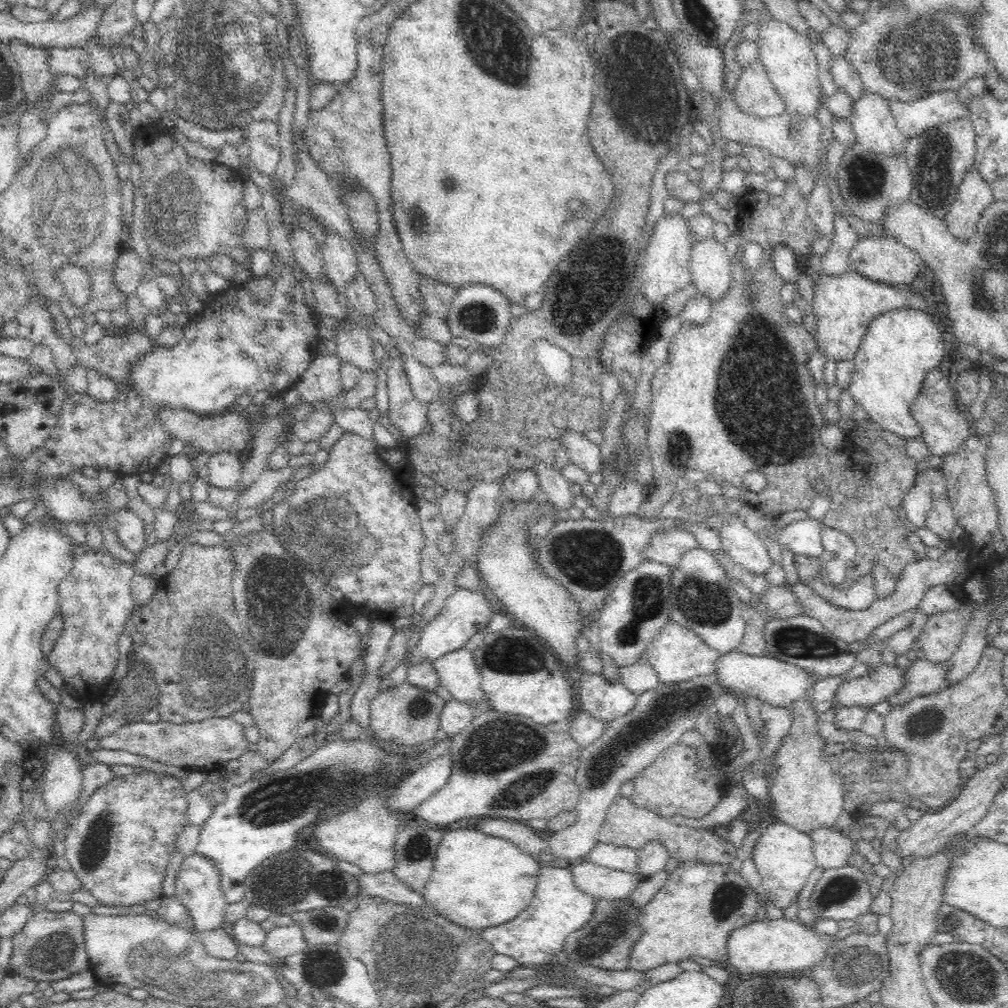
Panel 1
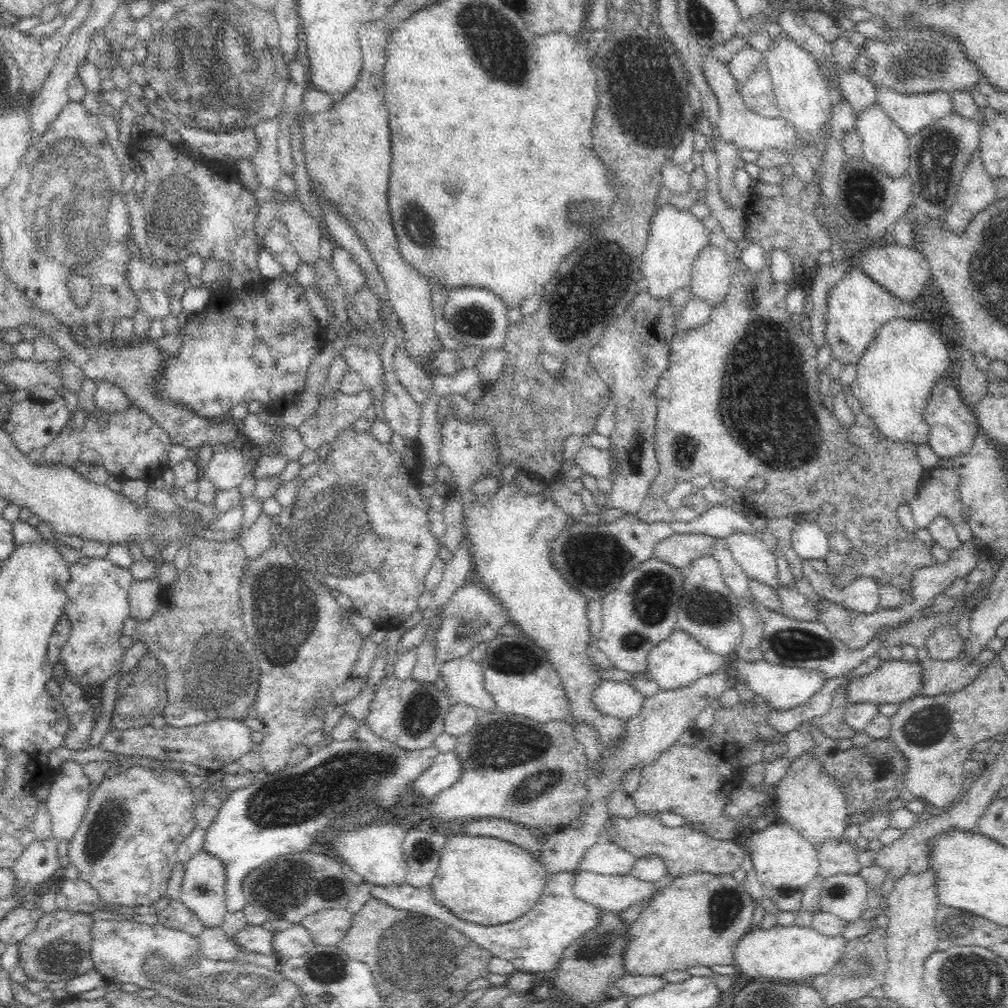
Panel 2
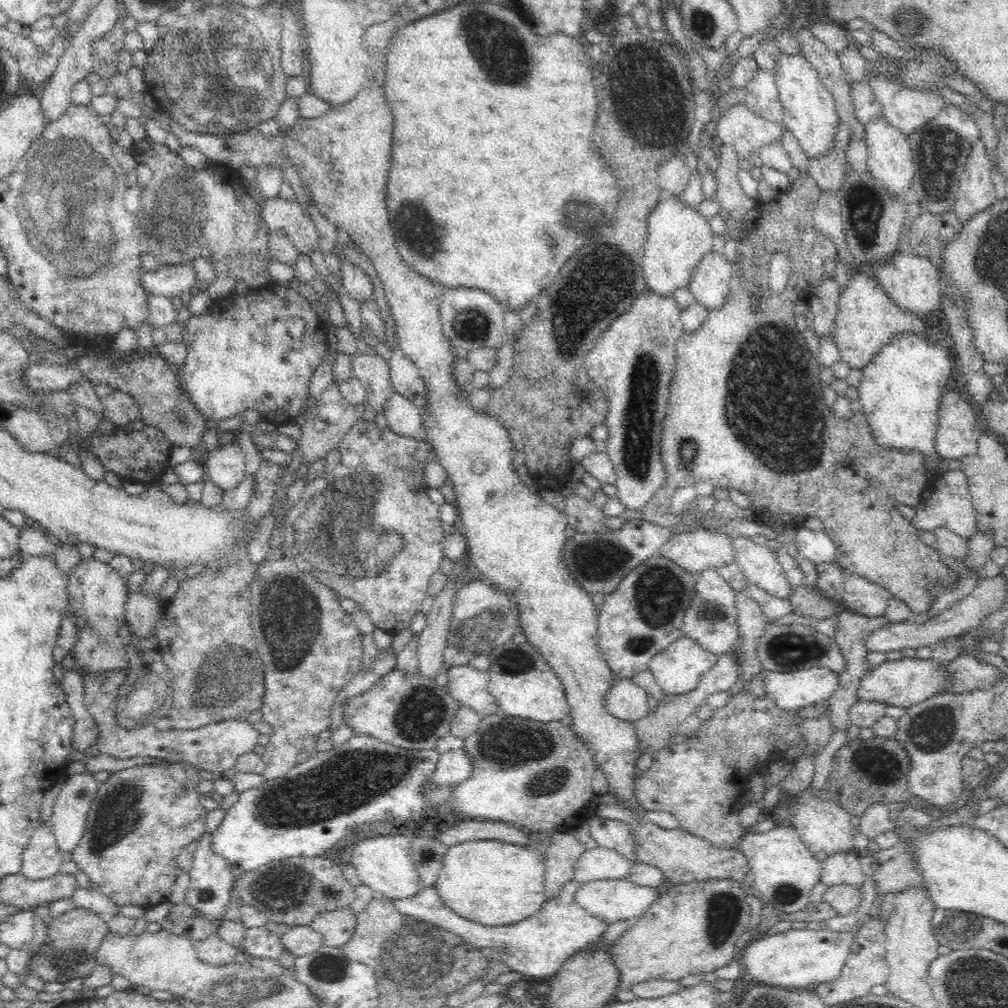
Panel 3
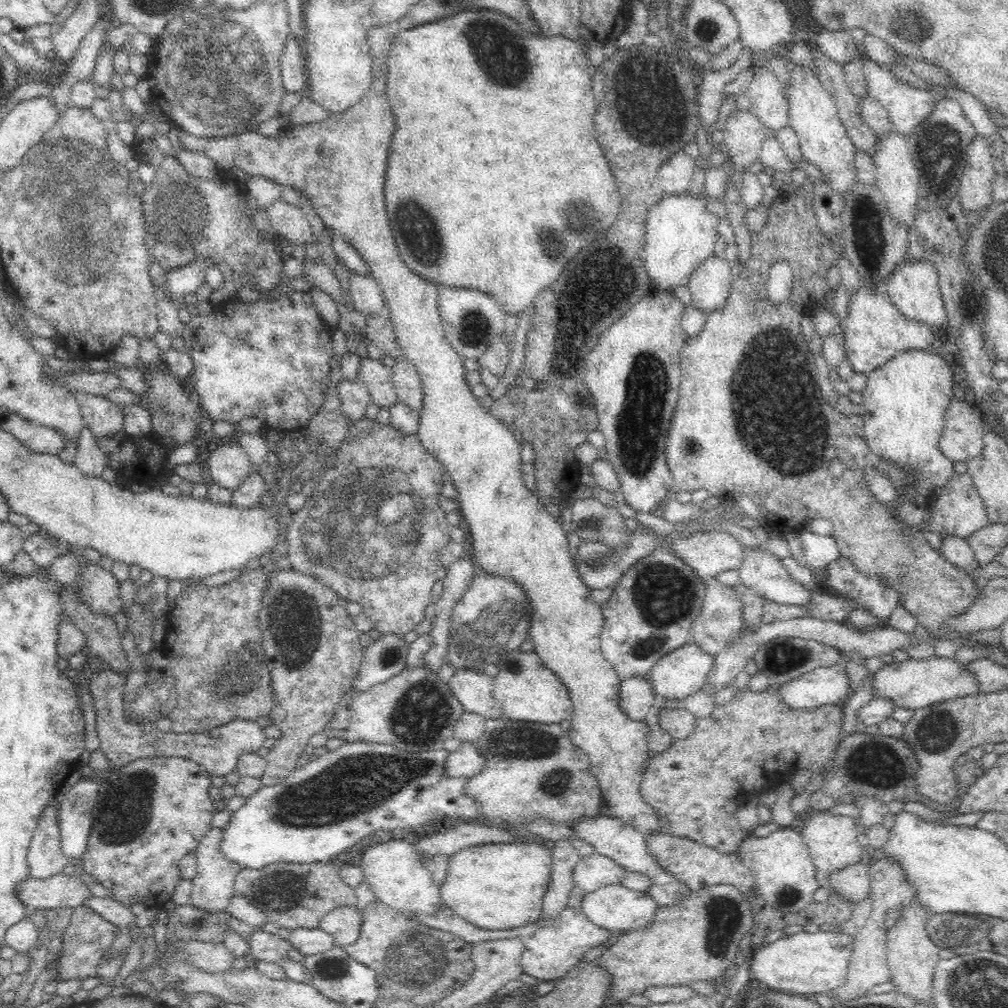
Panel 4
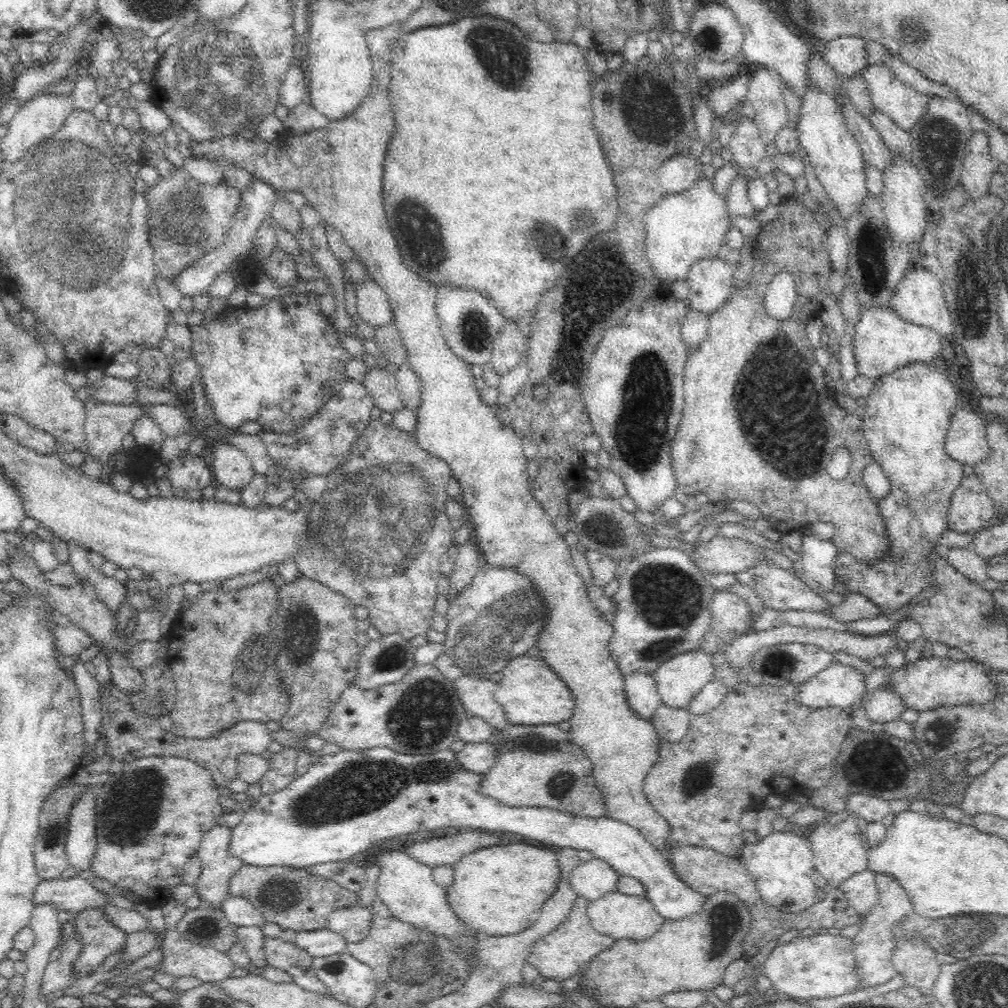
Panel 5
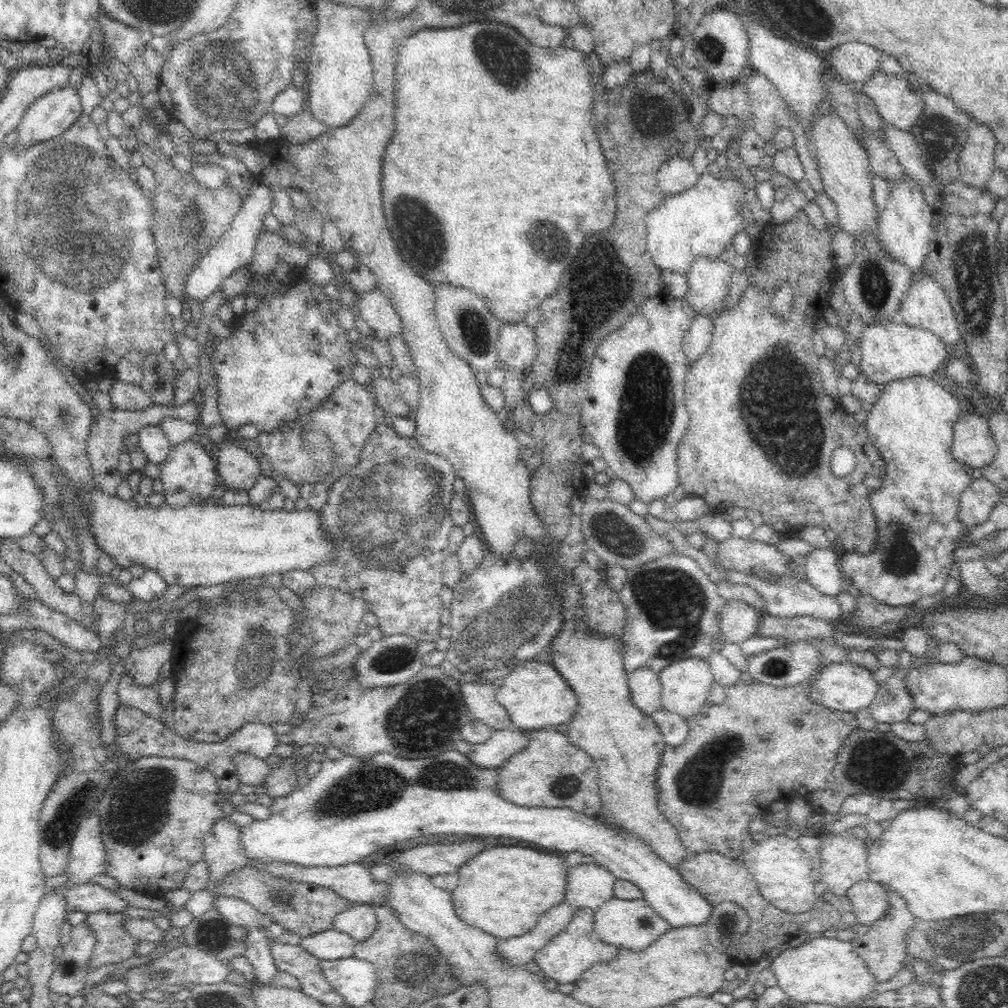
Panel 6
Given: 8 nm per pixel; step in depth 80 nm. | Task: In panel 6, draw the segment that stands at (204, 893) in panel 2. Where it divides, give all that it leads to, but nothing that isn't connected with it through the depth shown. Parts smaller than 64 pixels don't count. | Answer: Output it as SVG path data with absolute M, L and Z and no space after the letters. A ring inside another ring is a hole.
M228 816L218 819L204 840L203 861L208 863L210 871L208 889L214 890L214 884L222 876L246 867L249 860L242 843L242 828Z

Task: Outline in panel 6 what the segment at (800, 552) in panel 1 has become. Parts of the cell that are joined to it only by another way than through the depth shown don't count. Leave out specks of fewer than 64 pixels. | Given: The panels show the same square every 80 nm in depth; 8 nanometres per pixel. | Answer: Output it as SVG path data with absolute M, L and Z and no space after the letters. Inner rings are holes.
M815 548L807 554L806 580L826 596L837 597L847 586L839 568L840 552Z

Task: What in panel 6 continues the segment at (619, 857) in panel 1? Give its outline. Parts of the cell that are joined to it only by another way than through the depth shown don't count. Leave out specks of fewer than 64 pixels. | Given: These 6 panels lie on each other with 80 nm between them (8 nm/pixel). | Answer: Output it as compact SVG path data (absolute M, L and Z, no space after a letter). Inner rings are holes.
M582 863L569 868L567 874L566 901L573 916L587 910L596 912L613 897L616 877L596 863Z

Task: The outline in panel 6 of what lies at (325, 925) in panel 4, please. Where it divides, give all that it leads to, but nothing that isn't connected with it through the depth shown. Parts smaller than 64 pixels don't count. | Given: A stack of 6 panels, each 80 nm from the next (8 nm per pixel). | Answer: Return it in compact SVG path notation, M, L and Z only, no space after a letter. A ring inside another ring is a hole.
M352 906L334 918L333 928L349 934L356 942L364 942L376 932L378 918L370 906Z

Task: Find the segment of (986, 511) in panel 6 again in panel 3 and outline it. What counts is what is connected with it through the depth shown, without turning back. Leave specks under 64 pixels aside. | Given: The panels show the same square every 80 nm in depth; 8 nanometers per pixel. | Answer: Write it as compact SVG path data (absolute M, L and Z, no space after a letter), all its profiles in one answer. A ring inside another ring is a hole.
M946 471L943 475L932 479L926 486L921 496L921 501L915 505L915 514L911 520L913 525L920 531L934 532L938 527L946 527L950 532L969 539L977 532L978 511L972 504L968 477L961 471Z

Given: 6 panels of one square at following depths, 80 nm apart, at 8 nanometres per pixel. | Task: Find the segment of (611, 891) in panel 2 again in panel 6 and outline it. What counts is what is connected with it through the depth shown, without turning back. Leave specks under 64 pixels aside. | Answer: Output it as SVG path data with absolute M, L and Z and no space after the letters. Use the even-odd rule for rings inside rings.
M612 897L594 916L594 930L597 937L615 949L628 949L639 953L656 942L670 930L667 920L658 915L644 899L625 901Z

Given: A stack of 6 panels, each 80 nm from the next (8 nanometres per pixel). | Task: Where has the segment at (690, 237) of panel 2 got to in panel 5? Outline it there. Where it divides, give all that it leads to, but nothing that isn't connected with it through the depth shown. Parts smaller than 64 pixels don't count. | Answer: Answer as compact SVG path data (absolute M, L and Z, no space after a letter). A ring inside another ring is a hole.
M704 175L703 178L699 178L688 190L685 190L684 192L675 194L675 195L665 195L663 199L658 203L655 204L652 207L652 210L650 212L646 213L645 216L645 242L646 242L646 252L647 259L649 260L649 263L651 264L652 270L654 275L660 279L660 281L663 281L665 285L667 286L670 282L674 281L675 279L687 279L688 272L691 268L691 266L698 262L698 260L702 260L702 258L714 258L719 256L719 252L721 251L722 246L726 244L726 237L729 233L729 230L734 227L732 224L732 217L733 214L728 212L728 205L727 205L727 195L728 190L724 192L724 194L720 194L713 185L713 182L711 181L711 178L708 178Z

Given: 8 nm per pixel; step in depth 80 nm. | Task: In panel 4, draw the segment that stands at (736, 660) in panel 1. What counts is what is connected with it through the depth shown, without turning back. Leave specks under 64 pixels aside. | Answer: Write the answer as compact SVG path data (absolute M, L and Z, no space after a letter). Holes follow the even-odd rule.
M844 662L818 668L776 687L779 687L783 701L790 708L804 710L814 710L822 705L843 706L856 692Z

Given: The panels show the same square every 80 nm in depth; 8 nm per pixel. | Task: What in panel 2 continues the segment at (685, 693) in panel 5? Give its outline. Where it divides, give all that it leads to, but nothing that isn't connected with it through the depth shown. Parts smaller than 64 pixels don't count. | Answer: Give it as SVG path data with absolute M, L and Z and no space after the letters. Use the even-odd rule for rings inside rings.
M678 629L669 639L654 647L648 657L647 672L656 681L660 691L689 687L701 676L718 670L724 663L724 657L704 648L693 636Z

